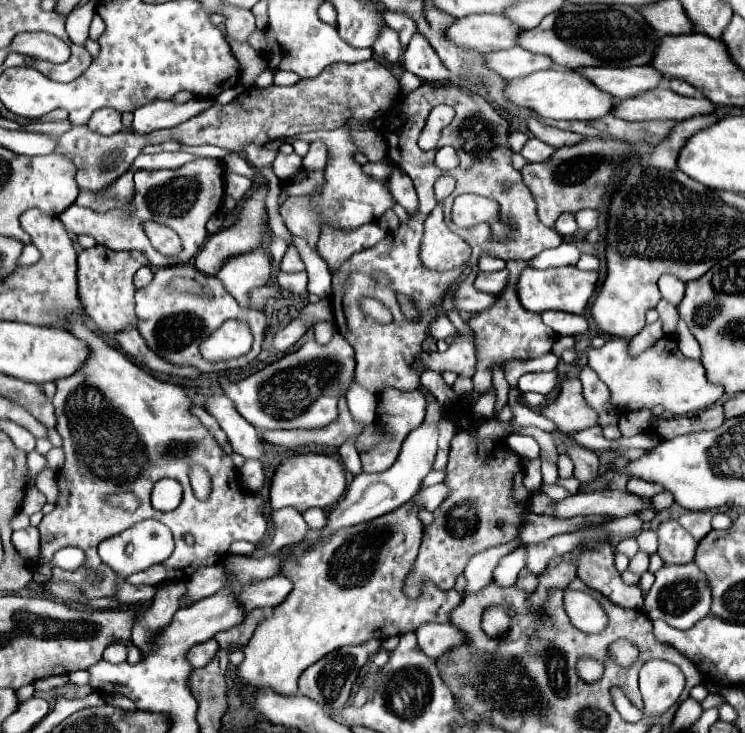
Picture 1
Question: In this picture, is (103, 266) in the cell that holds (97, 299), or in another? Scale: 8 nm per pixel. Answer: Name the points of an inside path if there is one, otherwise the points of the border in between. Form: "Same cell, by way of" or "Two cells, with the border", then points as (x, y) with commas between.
Same cell, by way of (110, 286)

